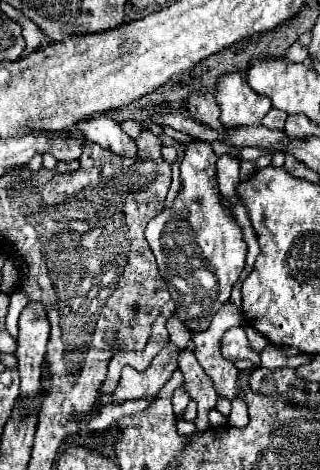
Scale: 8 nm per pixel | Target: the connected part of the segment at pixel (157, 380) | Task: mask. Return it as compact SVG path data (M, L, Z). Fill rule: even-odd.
M169 343L151 361L147 371L139 373L131 365L125 365L115 391L111 391L109 395L115 399L115 403L157 395L159 387L163 387L163 383L167 383L167 379L171 377L171 371L177 369L177 357L179 357L179 349L173 343Z

